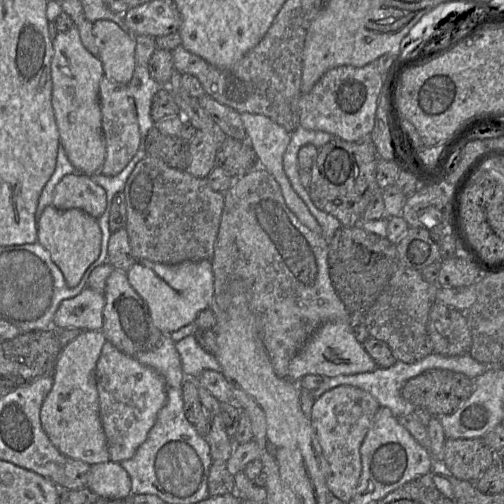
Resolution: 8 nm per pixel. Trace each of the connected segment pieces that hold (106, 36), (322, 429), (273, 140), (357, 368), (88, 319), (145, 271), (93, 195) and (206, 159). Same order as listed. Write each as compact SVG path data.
M110 20L93 23L93 35L99 49L104 76L127 85L136 65L136 40Z
M349 385L331 389L316 399L312 407L310 419L330 467L327 487L330 495L344 503L351 503L358 486L362 471L361 444L379 408L378 401L369 392Z
M241 113L240 115L247 133L247 140L257 156L257 164L266 169L277 181L287 207L297 216L300 222L313 232L322 234L322 228L318 221L311 214L306 204L294 191L284 171L283 155L290 143L291 133L265 115L252 113Z
M328 321L322 324L308 339L288 367L288 378L299 382L306 375L335 377L372 372L378 368L376 362L356 340L353 326L347 321Z
M86 286L78 295L64 299L53 318L56 329L79 328L81 330L101 330L105 296Z
M136 260L126 272L132 288L146 302L154 325L170 334L195 321L198 313L211 306L214 275L211 260L186 261L179 264Z
M83 173L65 175L55 186L51 205L60 210L77 208L94 218L105 211L107 194L103 187Z
M197 130L190 141L190 164L186 169L197 178L207 178L216 166L216 153L227 136L217 130Z

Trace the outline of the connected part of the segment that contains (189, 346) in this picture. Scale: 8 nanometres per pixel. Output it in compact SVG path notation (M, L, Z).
M193 334L177 341L175 346L187 378L197 379L205 370L222 372L222 367L216 356L205 351Z

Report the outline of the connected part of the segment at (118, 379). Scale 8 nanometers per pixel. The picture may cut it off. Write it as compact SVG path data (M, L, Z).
M106 341L102 347L96 364L95 380L109 458L112 462L120 463L132 458L146 440L159 411L166 403L165 384L154 369L124 354L109 341Z

